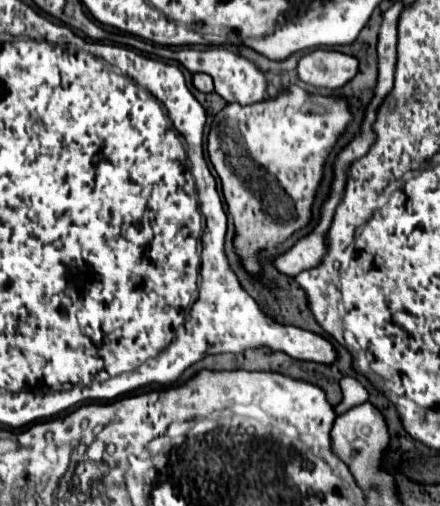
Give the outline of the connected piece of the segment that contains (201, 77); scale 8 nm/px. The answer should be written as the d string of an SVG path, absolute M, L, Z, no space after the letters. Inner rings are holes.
M205 73L193 75L193 85L195 85L199 91L203 91L203 93L211 93L211 91L213 91L213 79L211 79L209 75L205 75Z

